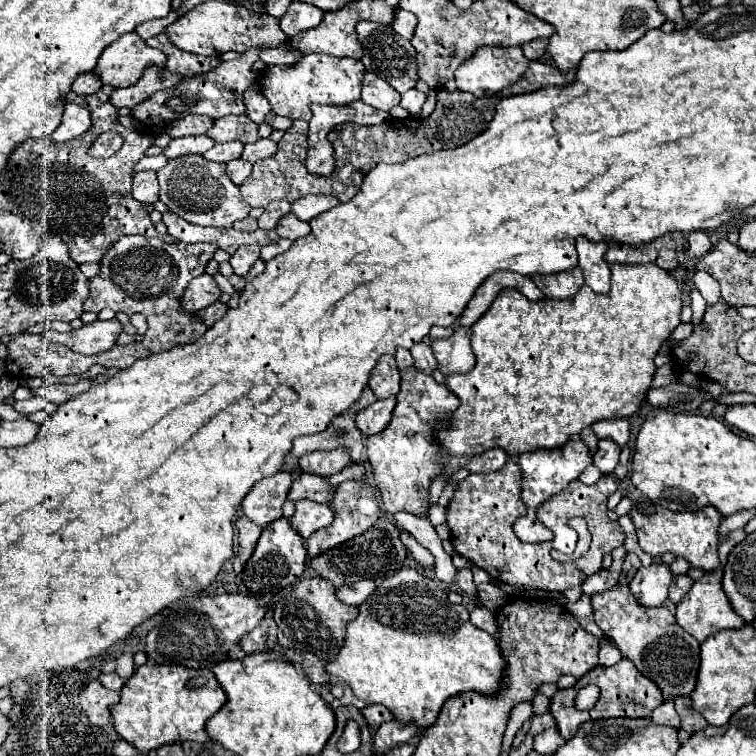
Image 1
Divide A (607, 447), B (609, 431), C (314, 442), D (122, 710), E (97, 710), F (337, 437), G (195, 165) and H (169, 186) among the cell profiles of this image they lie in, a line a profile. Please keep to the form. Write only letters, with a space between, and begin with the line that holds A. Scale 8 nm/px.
A
B
C F
D
E
G H

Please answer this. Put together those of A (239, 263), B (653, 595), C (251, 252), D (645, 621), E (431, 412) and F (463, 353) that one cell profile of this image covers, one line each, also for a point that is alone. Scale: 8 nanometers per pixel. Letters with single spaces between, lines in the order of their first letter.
A C
B
D
E
F

